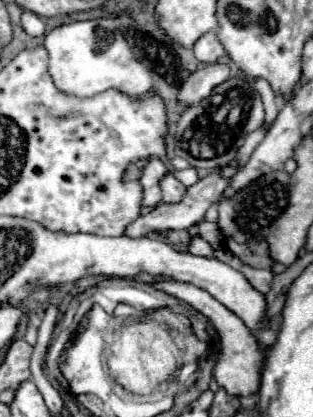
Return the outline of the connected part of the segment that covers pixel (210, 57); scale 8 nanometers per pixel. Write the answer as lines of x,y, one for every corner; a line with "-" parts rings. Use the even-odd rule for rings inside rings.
206,32
198,38
198,42
194,44
194,56
204,64
214,64
224,56
224,48
218,42
216,32

